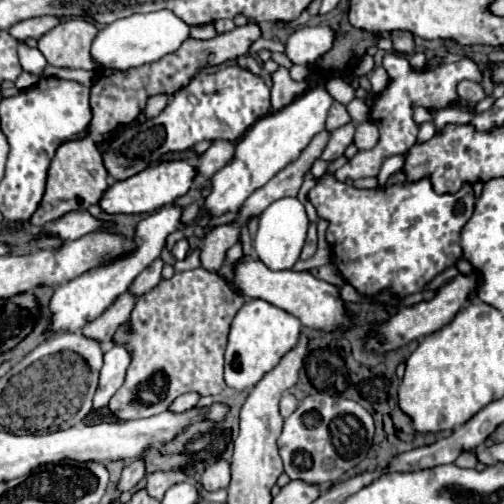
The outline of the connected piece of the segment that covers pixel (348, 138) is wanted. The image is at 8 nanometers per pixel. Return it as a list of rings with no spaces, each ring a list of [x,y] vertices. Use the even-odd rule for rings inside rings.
[[[348,123],[348,125],[344,125],[344,127],[332,131],[332,133],[330,133],[330,139],[328,139],[328,145],[326,145],[326,149],[322,151],[320,159],[322,159],[322,161],[334,161],[334,159],[342,157],[344,151],[346,151],[346,147],[348,147],[348,145],[352,143],[352,139],[354,139],[354,129],[356,129],[356,127],[354,127],[352,123]]]

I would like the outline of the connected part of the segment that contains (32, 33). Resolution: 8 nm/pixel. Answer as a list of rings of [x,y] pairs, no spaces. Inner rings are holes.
[[[50,15],[46,17],[34,17],[34,19],[26,19],[26,21],[20,21],[16,23],[14,27],[10,27],[10,35],[16,39],[16,41],[24,41],[28,37],[42,37],[44,33],[48,33],[52,27],[56,27],[60,23],[60,19],[54,19]]]

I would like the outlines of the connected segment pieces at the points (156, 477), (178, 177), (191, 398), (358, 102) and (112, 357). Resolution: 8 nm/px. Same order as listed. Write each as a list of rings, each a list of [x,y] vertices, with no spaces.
[[[172,469],[172,471],[154,471],[148,475],[146,489],[154,499],[162,499],[166,489],[178,481],[184,481],[186,473],[182,469]]]
[[[162,161],[154,167],[148,167],[146,171],[140,171],[138,175],[124,179],[122,183],[114,183],[104,197],[100,199],[100,207],[110,213],[152,213],[158,211],[164,205],[174,203],[174,199],[188,193],[194,179],[198,175],[198,169],[190,165],[188,161]]]
[[[186,393],[186,395],[180,395],[174,399],[174,403],[168,407],[168,411],[172,413],[184,413],[188,409],[192,409],[196,403],[198,403],[200,395],[194,395],[194,393]]]
[[[352,99],[352,101],[346,105],[346,109],[348,109],[354,125],[360,125],[360,123],[364,123],[364,121],[368,119],[368,111],[370,111],[370,109],[368,109],[368,105],[366,105],[362,99]]]
[[[114,345],[104,355],[104,367],[100,369],[100,385],[98,385],[96,395],[94,395],[94,409],[108,407],[112,395],[124,383],[124,373],[126,373],[128,365],[130,365],[130,355],[120,345]]]

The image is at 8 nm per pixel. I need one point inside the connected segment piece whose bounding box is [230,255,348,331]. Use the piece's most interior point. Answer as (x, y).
(317, 304)

